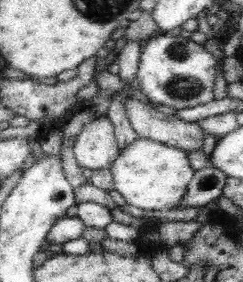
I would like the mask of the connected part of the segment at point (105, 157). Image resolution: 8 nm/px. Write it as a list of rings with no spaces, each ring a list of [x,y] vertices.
[[[103,115],[87,123],[75,138],[73,153],[79,167],[110,169],[119,154],[112,120]]]

